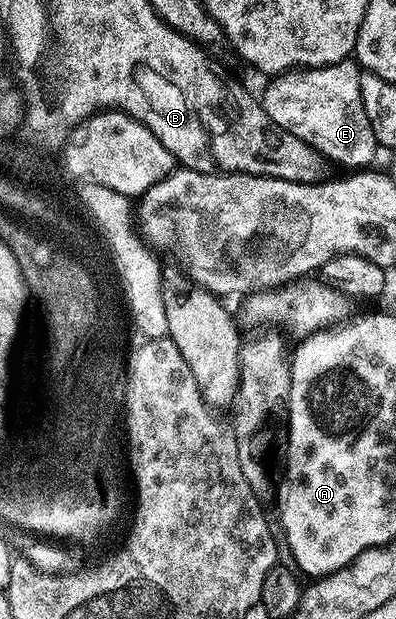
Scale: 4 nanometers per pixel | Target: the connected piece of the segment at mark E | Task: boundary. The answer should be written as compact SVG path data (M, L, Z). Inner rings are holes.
M293 69L275 76L260 100L270 119L280 127L300 137L333 162L362 169L371 164L369 161L378 151L375 129L363 101L362 73L340 70L344 69ZM294 89L302 93L306 101L294 97Z

